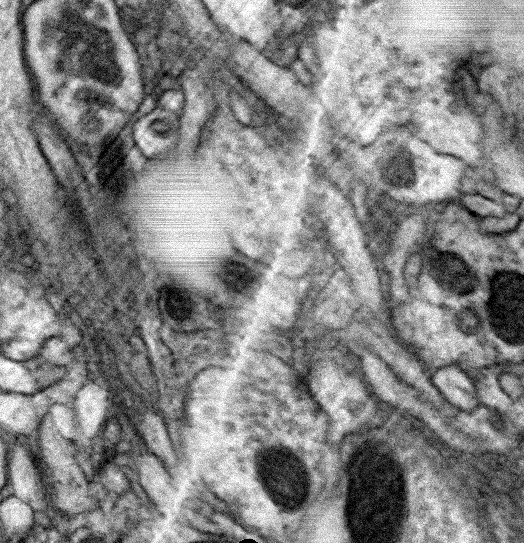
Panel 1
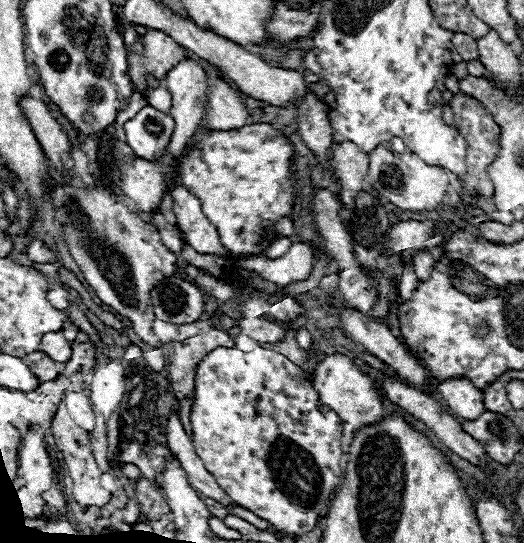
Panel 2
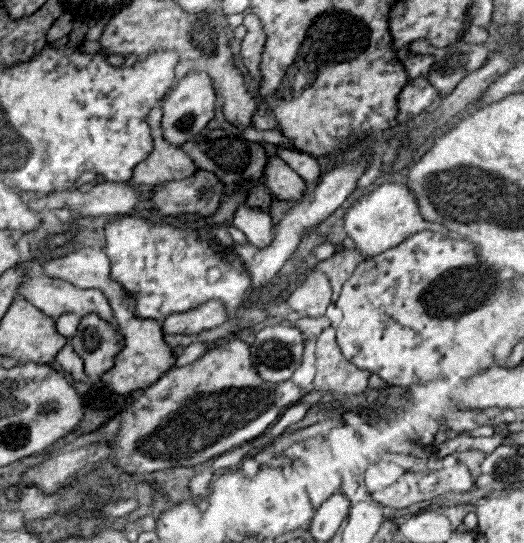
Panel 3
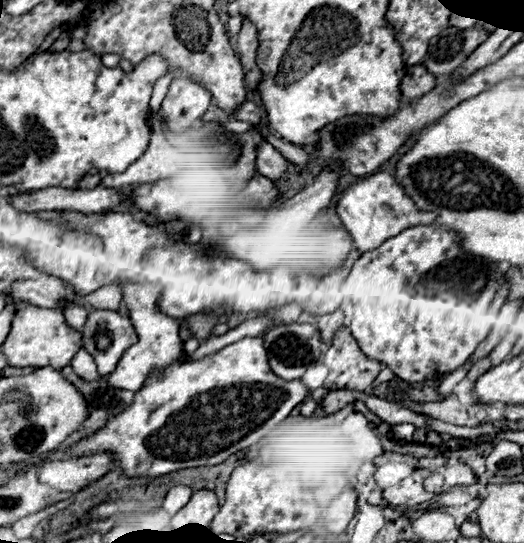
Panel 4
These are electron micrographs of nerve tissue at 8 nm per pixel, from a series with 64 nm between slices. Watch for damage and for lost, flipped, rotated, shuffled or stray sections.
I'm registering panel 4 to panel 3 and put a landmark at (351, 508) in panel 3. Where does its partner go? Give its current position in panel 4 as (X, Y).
(357, 511)

